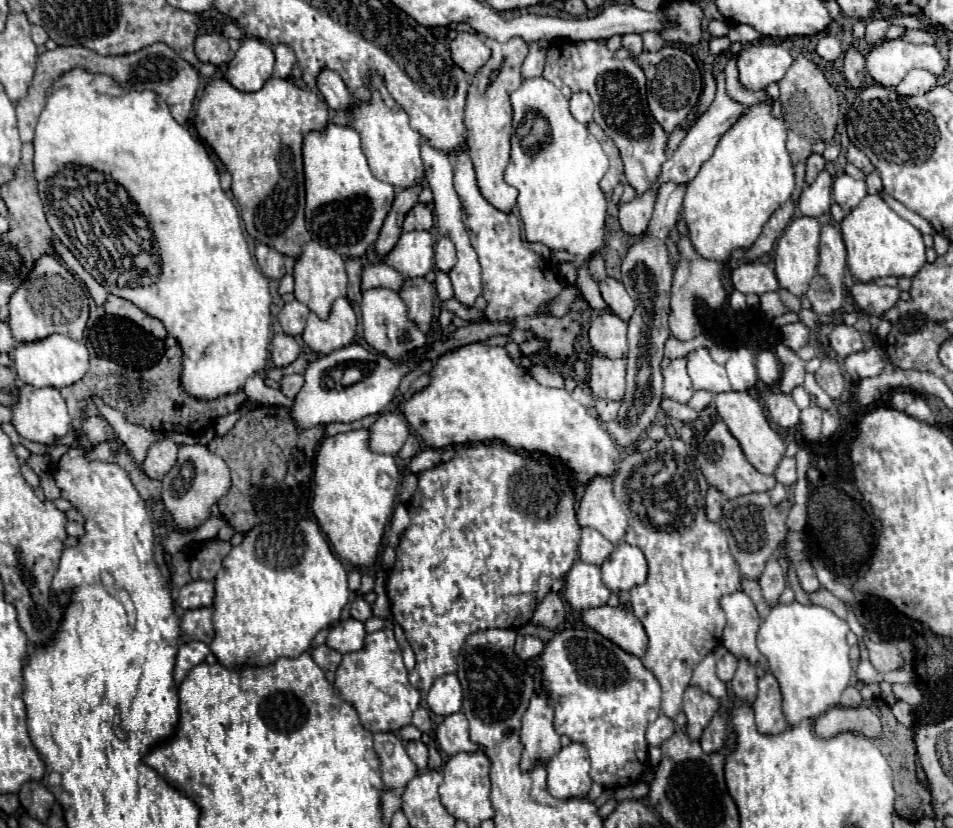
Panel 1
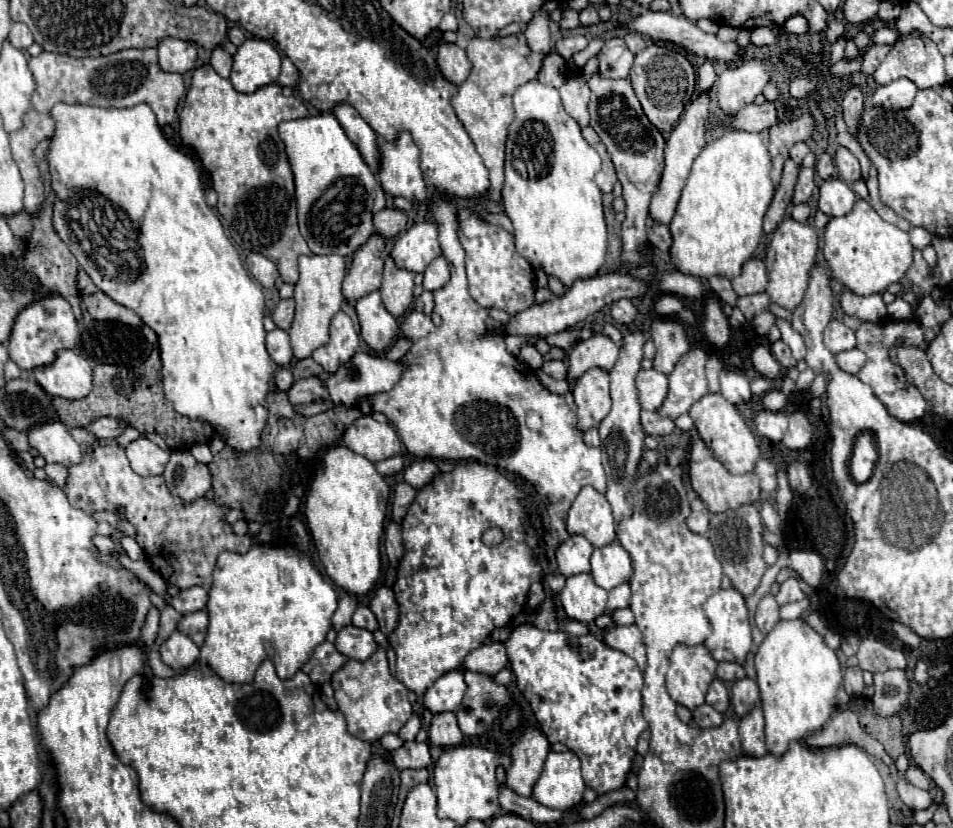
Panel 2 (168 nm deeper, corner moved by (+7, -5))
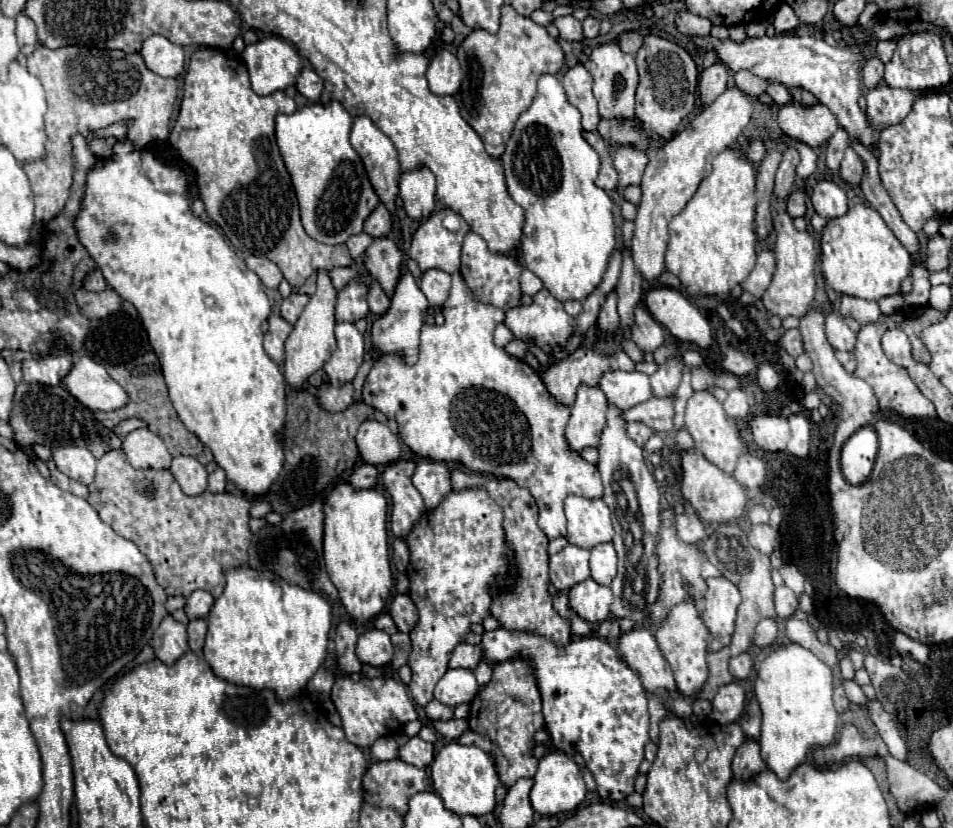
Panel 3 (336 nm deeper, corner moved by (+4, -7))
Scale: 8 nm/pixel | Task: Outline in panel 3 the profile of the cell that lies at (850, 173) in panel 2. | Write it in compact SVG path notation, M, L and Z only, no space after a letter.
M848 147L840 165L840 177L848 185L858 185L862 181L862 175L864 175L864 163L856 155L856 151Z

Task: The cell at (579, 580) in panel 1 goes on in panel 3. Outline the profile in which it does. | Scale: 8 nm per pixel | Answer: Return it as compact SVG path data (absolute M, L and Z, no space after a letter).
M586 579L568 591L568 599L570 599L570 607L582 619L590 623L600 623L608 619L614 595L610 587L604 587L592 579Z

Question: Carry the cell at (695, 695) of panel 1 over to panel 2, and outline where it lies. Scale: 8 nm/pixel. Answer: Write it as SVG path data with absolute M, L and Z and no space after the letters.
M677 645L669 657L667 691L671 699L687 709L695 709L705 703L709 683L715 679L717 661L705 649L705 645L683 647Z

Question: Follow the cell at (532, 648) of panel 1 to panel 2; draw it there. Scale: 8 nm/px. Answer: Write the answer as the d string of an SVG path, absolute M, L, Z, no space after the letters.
M493 643L493 645L481 645L479 649L471 651L465 657L463 669L495 675L507 665L509 665L509 657L505 653L505 645L503 643Z

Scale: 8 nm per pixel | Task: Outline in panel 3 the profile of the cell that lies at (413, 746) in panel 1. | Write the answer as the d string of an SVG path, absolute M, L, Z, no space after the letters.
M418 735L408 739L404 747L400 747L400 759L414 765L414 767L428 767L434 761L434 745L422 741Z

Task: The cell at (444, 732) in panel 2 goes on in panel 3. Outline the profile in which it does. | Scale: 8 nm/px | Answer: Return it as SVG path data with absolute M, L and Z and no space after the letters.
M432 699L432 701L426 705L424 711L426 711L428 719L432 719L432 721L448 721L448 719L452 719L452 715L454 715L454 711L452 711L448 705L444 705L444 703L436 701L436 699Z

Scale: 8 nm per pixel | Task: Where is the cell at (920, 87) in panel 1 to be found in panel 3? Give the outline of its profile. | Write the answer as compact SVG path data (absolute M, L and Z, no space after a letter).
M878 85L866 93L866 113L876 131L900 123L912 109L914 93L910 89L894 89Z

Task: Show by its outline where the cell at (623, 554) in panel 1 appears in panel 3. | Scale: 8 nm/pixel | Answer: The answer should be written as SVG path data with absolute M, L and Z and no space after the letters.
M600 543L590 551L592 579L600 585L610 585L616 575L616 551L612 543Z

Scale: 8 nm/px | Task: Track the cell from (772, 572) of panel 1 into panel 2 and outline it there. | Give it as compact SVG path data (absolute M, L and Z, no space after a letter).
M765 595L755 611L755 623L757 627L767 633L769 629L773 629L773 625L779 621L779 605L775 601L773 595Z

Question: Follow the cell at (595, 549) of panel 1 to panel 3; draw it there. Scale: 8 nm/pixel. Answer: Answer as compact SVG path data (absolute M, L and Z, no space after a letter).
M566 545L560 553L550 557L550 581L554 589L566 593L572 585L582 583L590 577L588 569L590 551L580 549L576 545Z

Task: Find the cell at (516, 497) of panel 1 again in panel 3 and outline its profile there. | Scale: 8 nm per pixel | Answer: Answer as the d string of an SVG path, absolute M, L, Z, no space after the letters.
M464 489L464 491L452 491L448 497L436 507L426 511L420 521L416 523L416 529L408 535L406 543L410 547L410 565L408 565L408 579L410 579L410 597L418 607L418 623L412 629L412 651L408 657L408 665L412 669L412 681L408 683L410 695L416 701L416 705L426 707L428 701L434 697L432 691L440 677L448 669L448 661L452 655L452 649L464 641L464 635L470 633L472 623L482 623L484 617L490 615L490 603L492 597L488 595L488 587L504 589L510 587L514 581L512 573L512 551L506 545L504 529L502 529L502 507L496 505L484 489Z

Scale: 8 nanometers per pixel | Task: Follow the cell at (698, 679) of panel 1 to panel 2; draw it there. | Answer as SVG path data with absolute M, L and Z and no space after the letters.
M713 679L713 683L709 685L705 701L709 705L713 705L717 711L725 713L727 707L729 707L729 689L727 689L727 685L723 681L719 681L719 679Z

